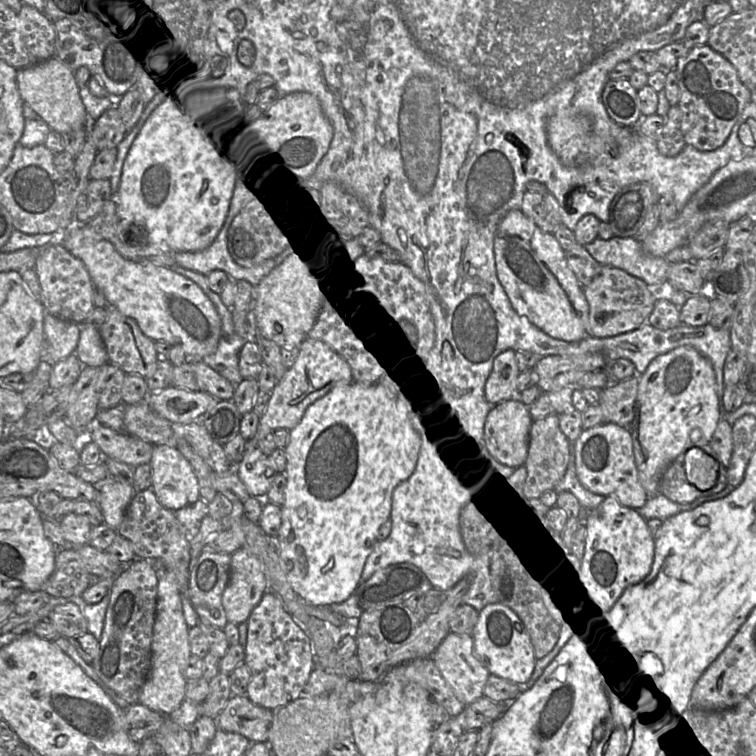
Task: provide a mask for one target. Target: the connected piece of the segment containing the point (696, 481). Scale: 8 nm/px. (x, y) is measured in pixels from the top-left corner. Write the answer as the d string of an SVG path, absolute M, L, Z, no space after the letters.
M691 448L684 455L683 466L687 480L700 491L712 489L719 476L719 461L699 448Z

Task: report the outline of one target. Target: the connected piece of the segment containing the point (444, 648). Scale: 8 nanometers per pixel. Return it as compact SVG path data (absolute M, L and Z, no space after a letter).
M450 632L432 658L456 697L466 706L484 697L490 672L474 652L471 635Z

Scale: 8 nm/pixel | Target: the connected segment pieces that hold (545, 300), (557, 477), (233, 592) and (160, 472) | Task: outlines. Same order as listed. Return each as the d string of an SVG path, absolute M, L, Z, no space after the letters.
M520 209L509 211L501 220L494 237L494 255L497 277L503 286L512 307L520 315L554 339L577 342L587 336L589 304L583 287L568 267L565 251L552 233L541 230Z
M554 413L531 422L528 433L527 456L522 465L523 479L519 490L519 498L522 503L534 503L543 492L554 490L566 472L571 448L572 444L560 430L559 415Z
M245 547L232 553L230 577L222 595L228 623L247 622L267 591L268 581L260 560Z
M154 445L150 466L151 490L166 509L174 512L200 498L194 470L176 447Z

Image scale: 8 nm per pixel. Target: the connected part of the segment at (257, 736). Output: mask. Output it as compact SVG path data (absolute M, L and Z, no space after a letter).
M232 696L217 718L217 728L238 733L251 741L266 742L273 722L273 711L253 703L246 696Z

